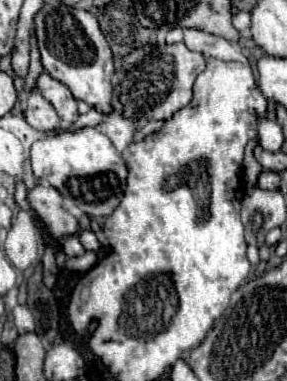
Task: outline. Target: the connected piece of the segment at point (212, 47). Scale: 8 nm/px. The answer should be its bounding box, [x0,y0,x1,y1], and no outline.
[185,28,249,64]

